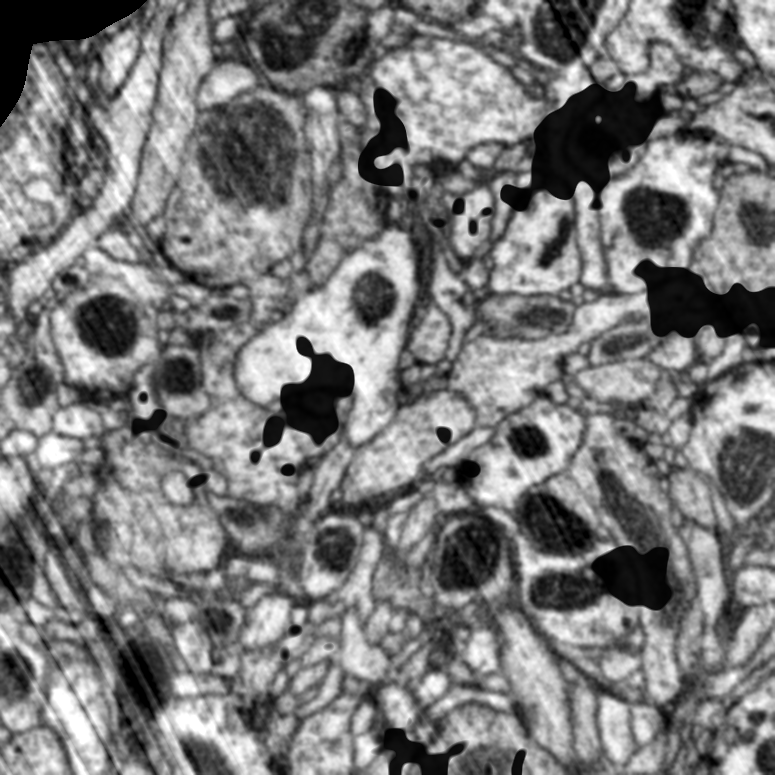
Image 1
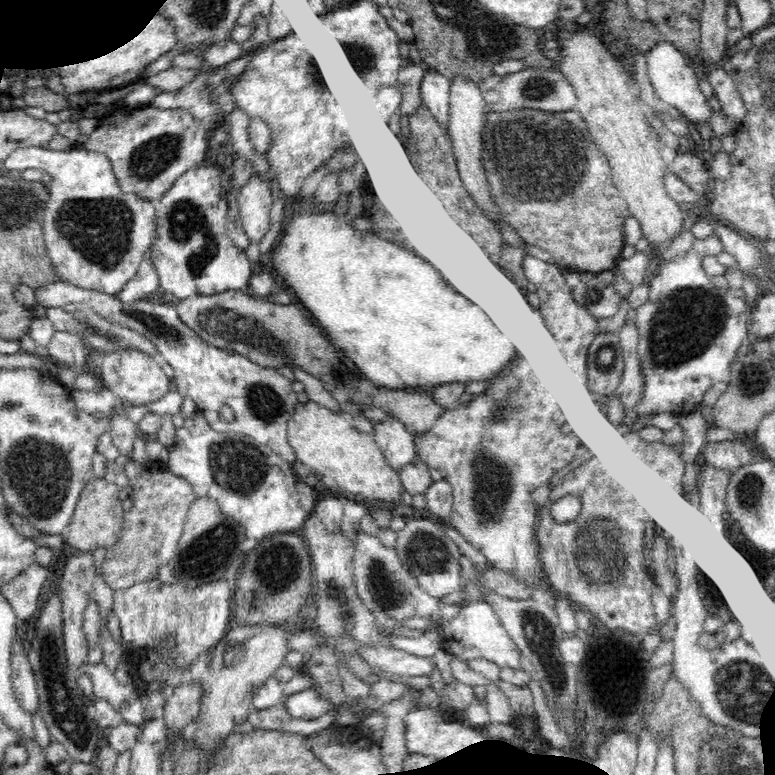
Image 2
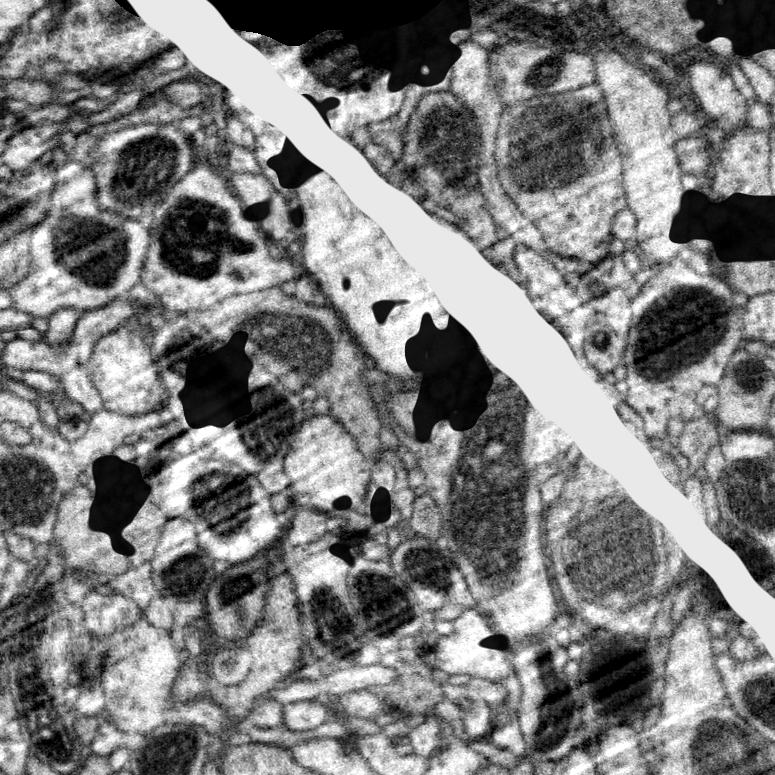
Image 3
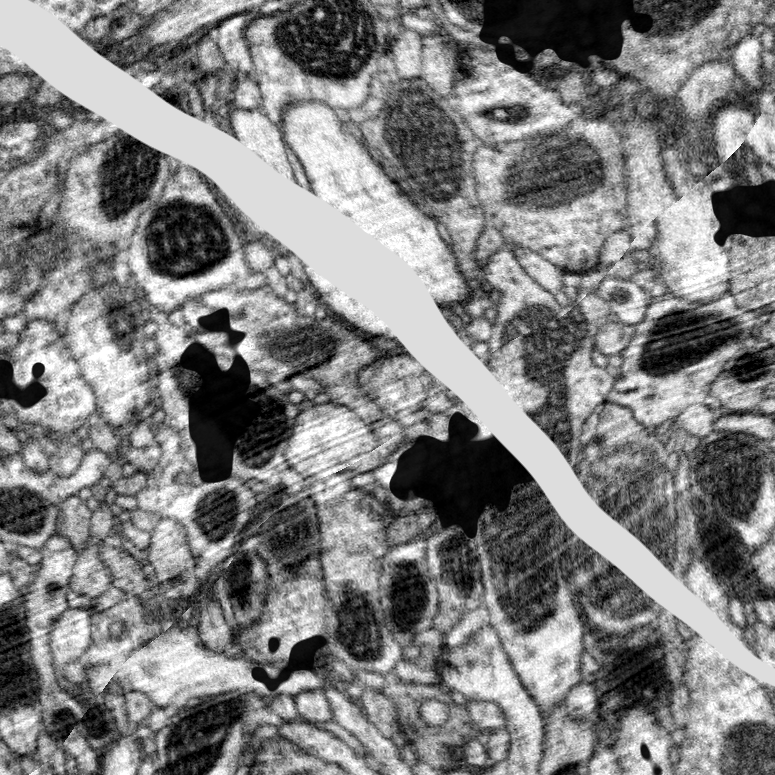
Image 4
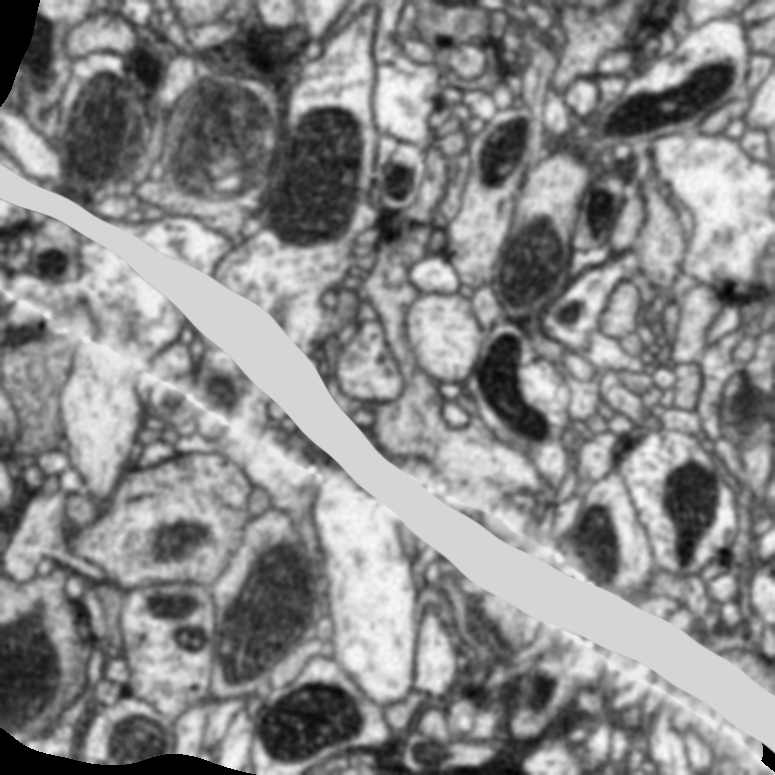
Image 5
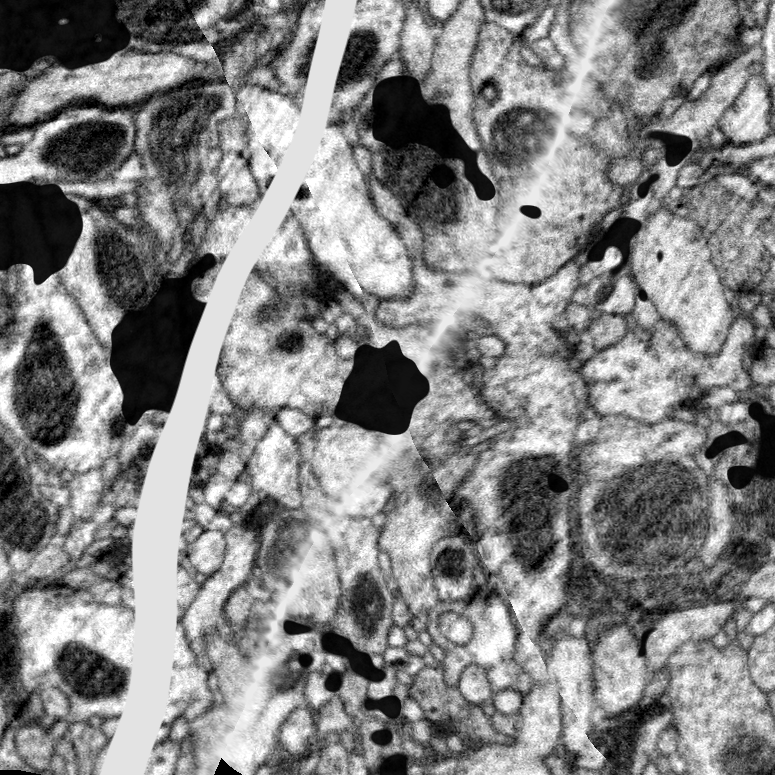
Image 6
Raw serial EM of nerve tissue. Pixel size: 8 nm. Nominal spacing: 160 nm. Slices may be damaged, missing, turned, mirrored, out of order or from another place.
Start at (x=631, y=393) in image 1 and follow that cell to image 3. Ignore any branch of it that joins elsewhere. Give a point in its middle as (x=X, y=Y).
(x=121, y=367)

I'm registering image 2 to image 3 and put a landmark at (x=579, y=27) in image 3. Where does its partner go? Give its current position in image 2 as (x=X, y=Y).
(x=563, y=54)

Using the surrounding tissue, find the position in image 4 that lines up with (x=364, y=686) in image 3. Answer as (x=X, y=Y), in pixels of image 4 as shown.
(x=379, y=688)

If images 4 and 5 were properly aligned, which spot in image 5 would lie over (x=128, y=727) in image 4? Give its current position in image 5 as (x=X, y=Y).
(x=773, y=128)

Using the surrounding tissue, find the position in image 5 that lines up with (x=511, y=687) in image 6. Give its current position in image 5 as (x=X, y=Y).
(x=387, y=47)

